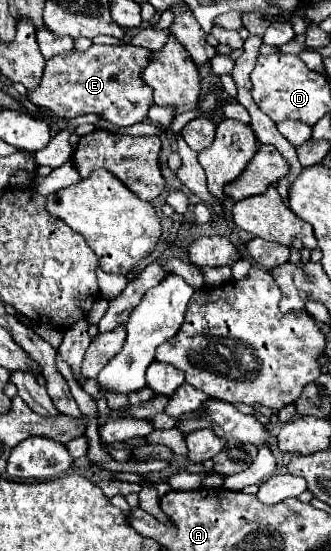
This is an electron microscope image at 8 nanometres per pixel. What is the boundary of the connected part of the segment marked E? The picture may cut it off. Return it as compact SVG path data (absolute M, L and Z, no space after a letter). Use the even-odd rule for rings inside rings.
M93 44L85 52L79 52L79 50L65 52L63 56L55 56L55 58L47 60L41 86L33 92L27 92L27 96L35 106L49 108L53 114L57 114L61 118L77 118L83 114L101 114L105 120L109 120L115 126L133 126L147 118L147 110L153 104L151 88L141 78L141 72L149 64L151 56L153 56L151 50L135 48L131 44L119 44L119 46L95 46Z

